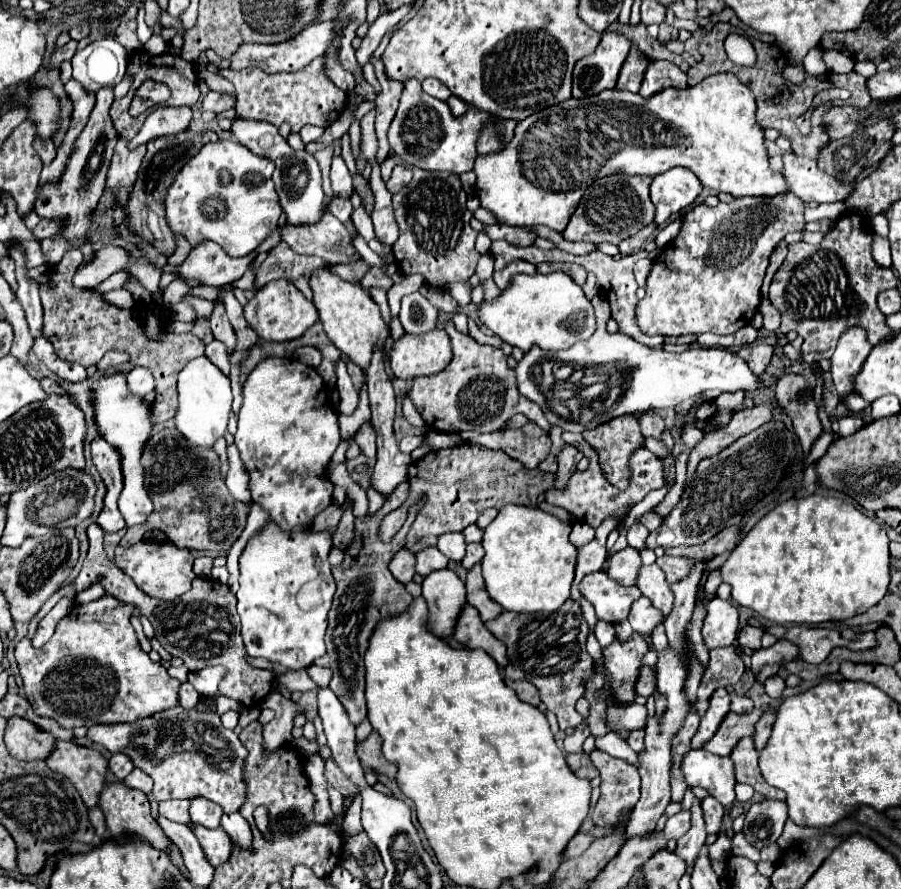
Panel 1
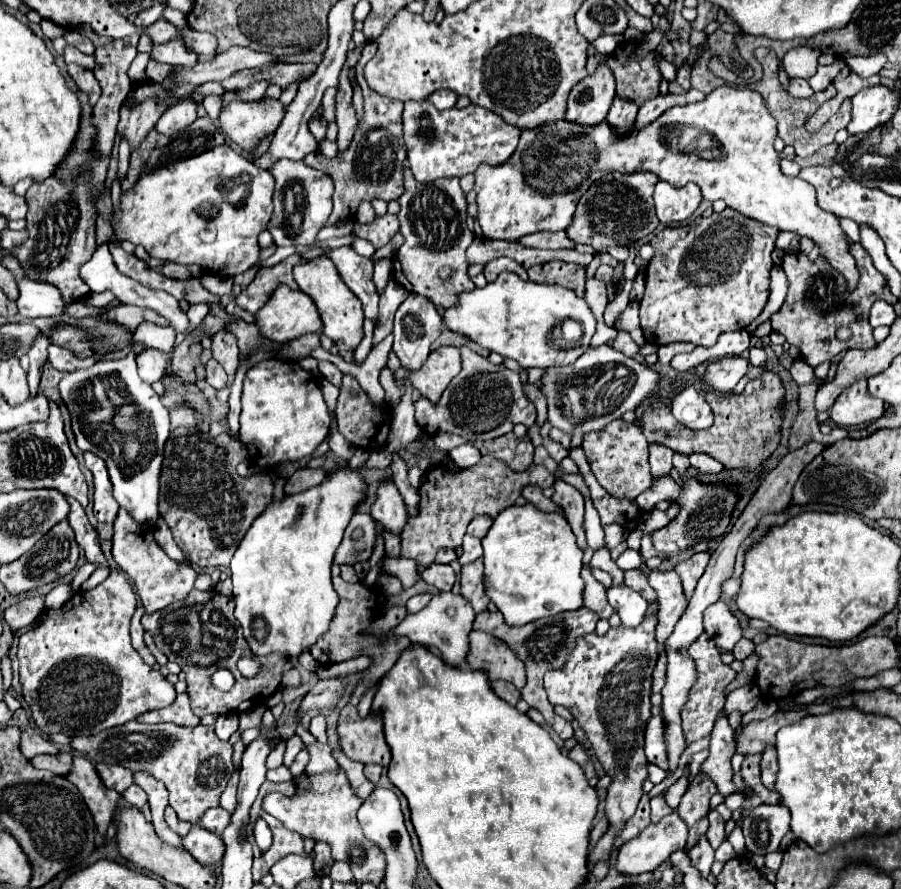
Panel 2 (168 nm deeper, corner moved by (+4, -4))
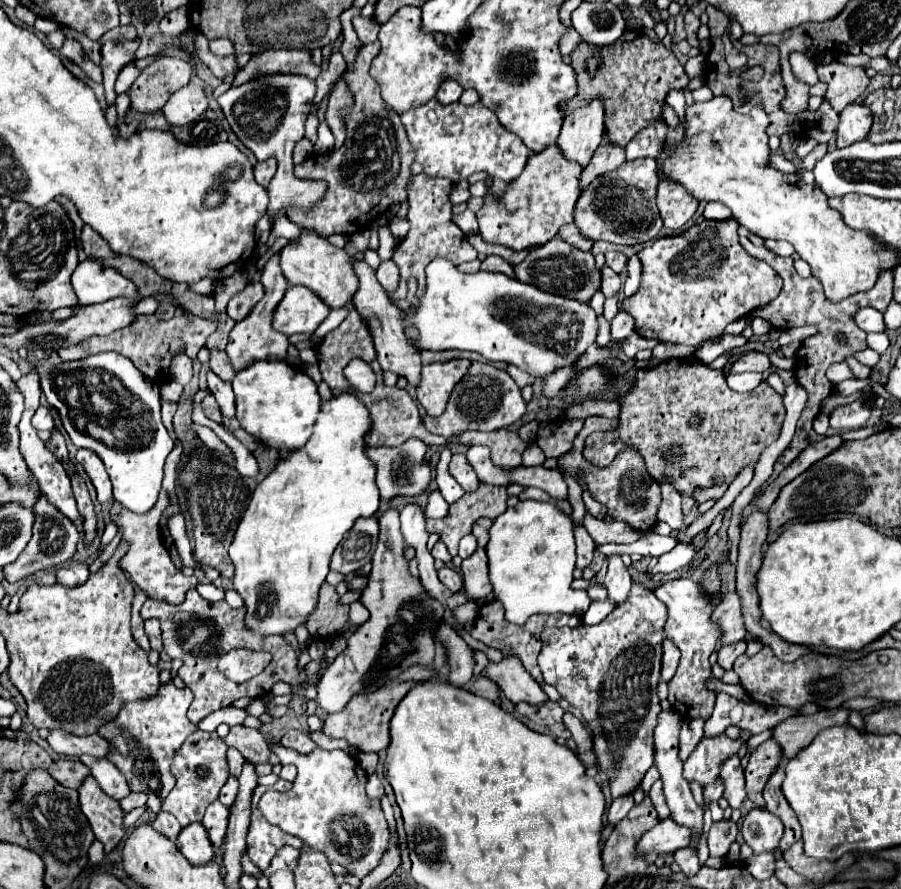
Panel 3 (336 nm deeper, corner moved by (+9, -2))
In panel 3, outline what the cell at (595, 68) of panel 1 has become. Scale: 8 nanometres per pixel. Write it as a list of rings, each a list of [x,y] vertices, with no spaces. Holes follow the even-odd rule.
[[[594,99],[590,105],[572,111],[562,125],[556,141],[564,159],[578,163],[582,169],[590,163],[604,131],[604,107]]]

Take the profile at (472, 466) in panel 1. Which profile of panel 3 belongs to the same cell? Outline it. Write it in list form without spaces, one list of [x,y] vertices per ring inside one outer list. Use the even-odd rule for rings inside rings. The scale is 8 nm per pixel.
[[[484,485],[456,503],[450,505],[450,515],[444,519],[428,519],[426,527],[428,531],[438,531],[442,541],[446,543],[452,557],[458,554],[458,541],[472,531],[472,525],[478,517],[496,519],[500,513],[506,511],[506,487],[494,487]]]

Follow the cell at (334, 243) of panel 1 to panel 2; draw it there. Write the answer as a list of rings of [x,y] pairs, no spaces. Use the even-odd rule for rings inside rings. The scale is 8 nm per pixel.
[[[351,245],[335,247],[335,249],[329,249],[329,251],[321,253],[321,255],[329,257],[335,263],[335,267],[337,267],[343,283],[363,303],[365,317],[377,321],[379,295],[377,295],[375,283],[373,283],[373,261],[367,259],[367,257],[357,255]]]

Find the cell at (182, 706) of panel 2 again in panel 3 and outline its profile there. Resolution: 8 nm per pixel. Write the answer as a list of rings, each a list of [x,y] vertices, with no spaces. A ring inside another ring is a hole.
[[[170,679],[168,683],[160,685],[154,697],[122,705],[120,715],[116,715],[116,719],[104,723],[104,727],[98,729],[98,735],[110,739],[110,747],[114,747],[114,751],[110,751],[106,759],[110,759],[122,771],[134,793],[148,795],[146,805],[152,813],[160,811],[164,797],[174,787],[174,775],[170,767],[178,747],[182,747],[184,739],[196,731],[196,725],[190,723],[186,717],[192,699],[194,695],[188,687],[178,689]]]

